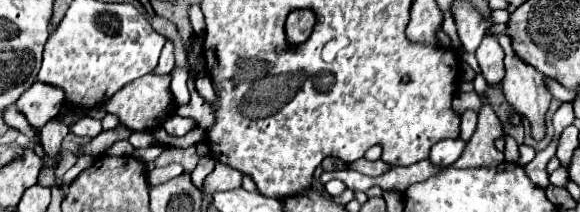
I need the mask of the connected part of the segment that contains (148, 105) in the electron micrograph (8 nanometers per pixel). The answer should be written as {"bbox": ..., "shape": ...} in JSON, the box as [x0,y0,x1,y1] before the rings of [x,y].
{"bbox":[108,75,172,131],"shape":[[[144,75],[136,79],[136,83],[130,83],[124,87],[124,91],[118,91],[108,103],[108,113],[116,115],[122,125],[126,125],[132,131],[154,131],[160,121],[166,117],[166,111],[172,107],[172,95],[170,95],[170,75]]]}

